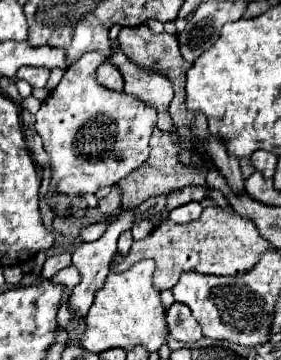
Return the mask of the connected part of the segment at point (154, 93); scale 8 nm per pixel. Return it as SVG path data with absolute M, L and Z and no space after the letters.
M120 49L108 57L108 63L112 63L122 73L124 91L128 95L136 95L144 99L144 103L148 103L150 107L156 107L158 111L156 125L164 131L174 131L174 125L168 113L168 105L174 97L172 83L162 75L150 75L144 69L140 71L136 65L132 65L132 61L126 59L126 55Z

